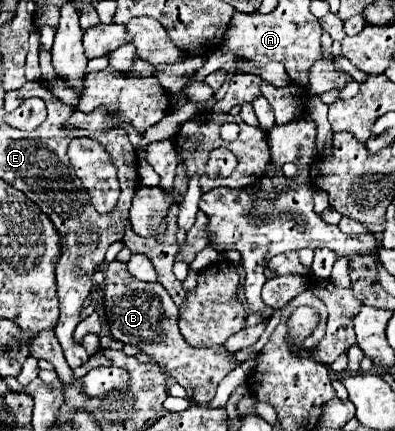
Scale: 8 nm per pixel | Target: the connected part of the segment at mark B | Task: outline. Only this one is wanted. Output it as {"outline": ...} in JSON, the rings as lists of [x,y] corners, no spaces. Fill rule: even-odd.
{"outline":[[[111,261],[105,271],[105,291],[103,291],[105,315],[111,327],[111,335],[121,343],[135,343],[139,351],[155,359],[155,363],[169,373],[181,387],[187,389],[187,399],[191,403],[205,403],[215,397],[219,381],[237,367],[221,345],[209,349],[191,347],[179,331],[179,309],[171,301],[169,293],[161,283],[137,281],[125,263]]]}

